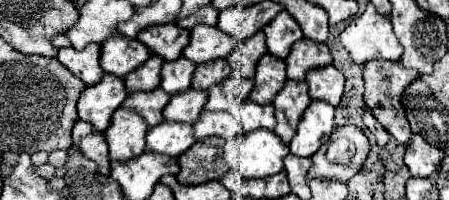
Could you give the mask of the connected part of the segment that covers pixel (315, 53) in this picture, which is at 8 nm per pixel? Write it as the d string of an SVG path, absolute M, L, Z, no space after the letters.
M307 38L293 44L291 54L285 58L287 78L295 82L303 82L307 72L313 68L325 68L331 64L331 54L327 44L317 44Z

